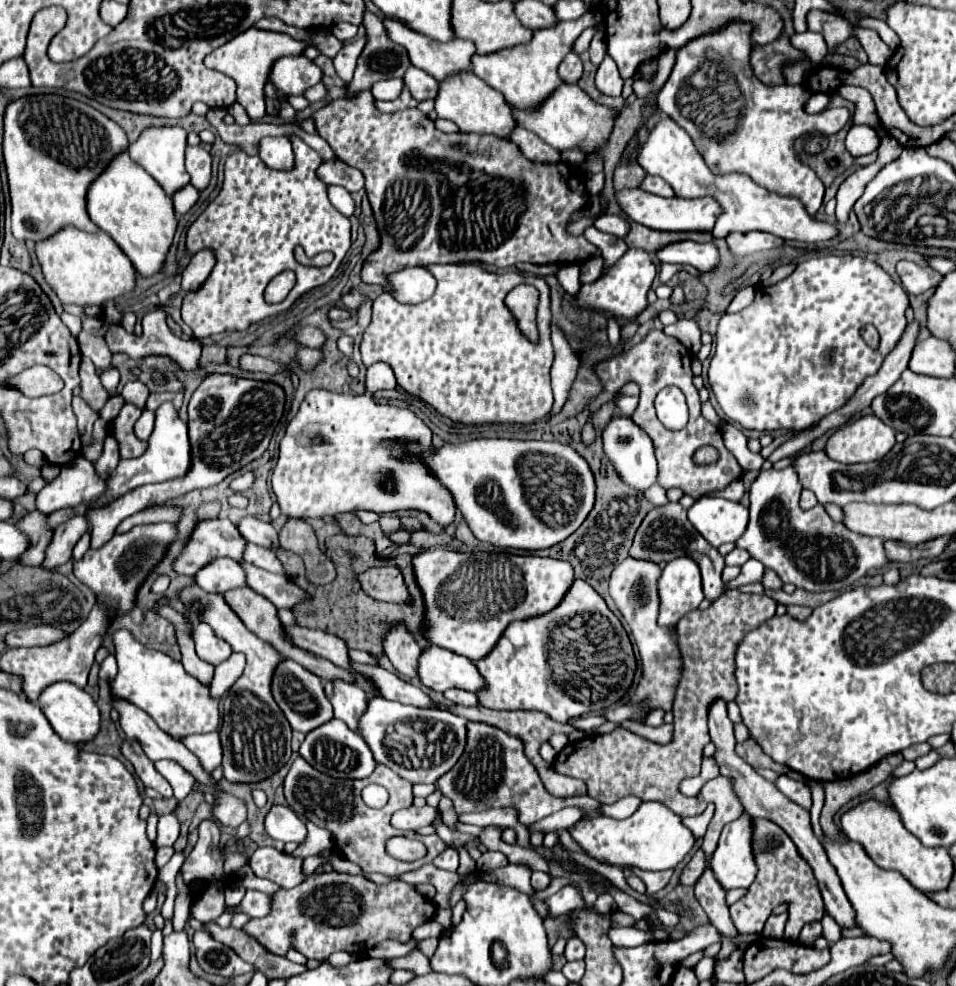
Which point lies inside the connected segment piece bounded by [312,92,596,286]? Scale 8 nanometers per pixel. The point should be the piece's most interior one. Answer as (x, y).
(505, 209)

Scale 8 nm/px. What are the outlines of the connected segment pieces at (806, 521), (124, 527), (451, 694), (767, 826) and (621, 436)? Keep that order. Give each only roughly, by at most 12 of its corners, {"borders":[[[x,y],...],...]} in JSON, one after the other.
{"borders":[[[794,468],[762,470],[736,540],[784,584],[852,588],[882,538],[798,506]],[[154,506],[118,524],[116,534],[124,534],[136,524],[178,522],[180,506]],[[446,690],[444,696],[460,706],[478,706],[478,696],[466,690]],[[754,820],[758,874],[730,906],[738,932],[762,932],[788,904],[784,938],[820,920],[824,902],[796,844]],[[614,416],[602,446],[626,486],[656,484],[652,440],[630,416]]]}

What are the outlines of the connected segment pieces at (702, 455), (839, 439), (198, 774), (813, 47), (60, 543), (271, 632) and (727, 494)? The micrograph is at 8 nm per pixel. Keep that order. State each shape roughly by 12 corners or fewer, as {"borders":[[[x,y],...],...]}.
{"borders":[[[702,446],[694,454],[696,464],[718,460],[714,446]],[[866,414],[840,426],[826,454],[842,464],[884,458],[896,430]],[[112,696],[126,738],[152,762],[176,760],[196,782],[214,784],[198,758],[144,710]],[[806,30],[792,34],[794,48],[828,52],[822,34]],[[68,518],[54,530],[44,566],[62,566],[88,522]],[[250,588],[230,590],[224,600],[250,632],[284,658],[322,680],[346,670],[298,648],[286,636],[278,610]],[[734,480],[726,490],[714,492],[728,500],[740,500],[744,494],[742,480]]]}

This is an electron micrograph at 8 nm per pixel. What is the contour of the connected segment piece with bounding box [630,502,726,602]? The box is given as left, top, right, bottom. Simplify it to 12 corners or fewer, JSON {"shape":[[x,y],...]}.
{"shape":[[678,502],[656,506],[636,530],[630,556],[690,556],[706,600],[726,592],[724,556],[690,526]]}

